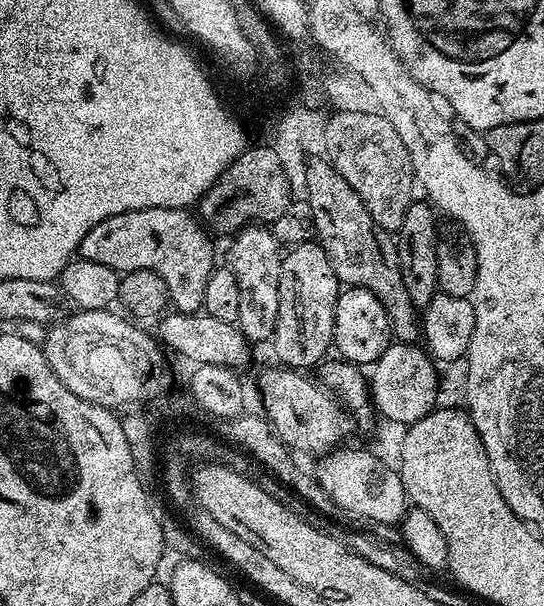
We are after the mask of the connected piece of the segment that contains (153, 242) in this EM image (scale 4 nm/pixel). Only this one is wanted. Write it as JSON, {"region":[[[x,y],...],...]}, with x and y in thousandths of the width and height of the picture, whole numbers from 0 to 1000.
{"region":[[[279,342],[278,345],[244,345],[221,355],[206,355],[184,368],[176,368],[154,388],[143,403],[149,429],[169,434],[191,434],[215,444],[219,452],[244,444],[278,444],[301,460],[301,474],[309,477],[311,502],[329,517],[362,517],[371,510],[375,493],[375,467],[382,467],[382,454],[397,441],[393,431],[393,404],[382,386],[371,380],[373,366],[347,343],[311,345],[309,342]]]}

